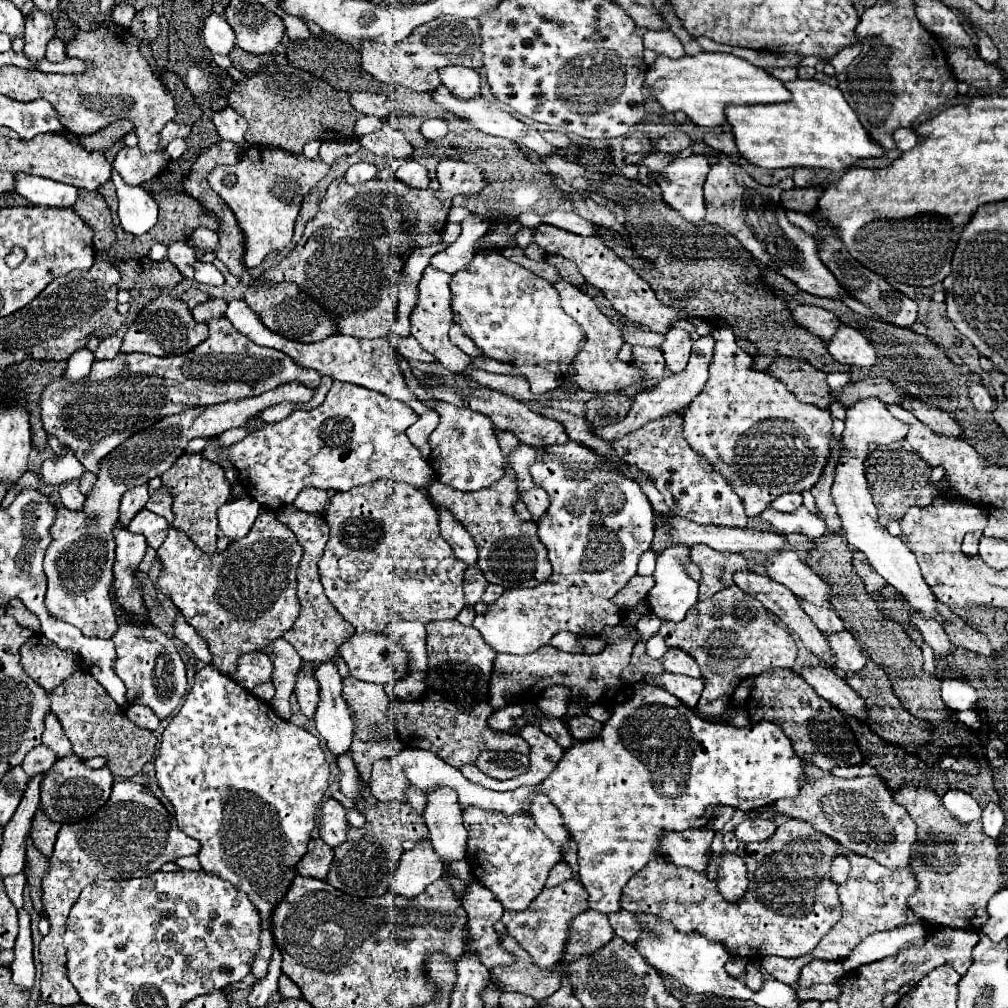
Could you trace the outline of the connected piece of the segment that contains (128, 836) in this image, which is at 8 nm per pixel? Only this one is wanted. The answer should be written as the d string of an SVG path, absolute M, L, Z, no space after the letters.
M123 780L113 784L109 802L91 818L77 824L63 824L49 860L49 872L43 878L43 904L51 922L51 932L41 940L41 1002L71 1006L81 1002L79 992L67 978L65 968L65 920L77 896L87 884L111 878L141 878L157 872L165 862L179 856L199 854L201 844L179 830L175 818L155 798L155 794L141 784Z

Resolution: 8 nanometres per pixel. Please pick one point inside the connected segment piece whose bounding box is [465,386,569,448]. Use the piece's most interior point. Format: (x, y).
(507, 413)

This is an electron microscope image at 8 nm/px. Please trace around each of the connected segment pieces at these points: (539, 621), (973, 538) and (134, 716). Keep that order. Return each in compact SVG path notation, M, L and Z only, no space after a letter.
M545 454L537 456L537 460L529 466L529 472L535 486L543 488L549 494L549 508L537 520L537 526L539 526L539 538L549 550L549 562L553 564L553 574L535 588L505 590L495 602L487 604L485 614L475 618L473 626L481 632L483 640L495 652L531 654L537 648L549 644L549 640L561 630L593 636L599 634L593 630L621 624L623 614L619 606L613 604L611 598L629 582L631 576L637 574L639 556L645 550L649 550L653 542L655 514L651 512L651 504L635 480L609 470L585 470L587 478L573 480L567 476L567 468L563 468L563 462L559 458Z
M973 532L973 534L965 536L965 540L963 540L963 554L965 556L977 556L979 554L979 538L981 538L981 532Z
M131 704L125 708L125 714L131 722L135 722L137 726L141 728L147 728L147 730L155 730L159 726L159 718L153 714L151 708L147 706L137 706L137 704Z

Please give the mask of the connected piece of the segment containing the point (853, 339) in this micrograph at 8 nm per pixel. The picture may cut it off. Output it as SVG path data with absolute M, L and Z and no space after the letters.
M841 324L835 336L829 342L829 354L833 360L839 364L849 364L849 366L873 366L877 356L873 346L867 342L867 338L851 328Z

